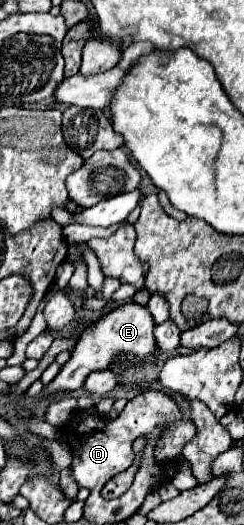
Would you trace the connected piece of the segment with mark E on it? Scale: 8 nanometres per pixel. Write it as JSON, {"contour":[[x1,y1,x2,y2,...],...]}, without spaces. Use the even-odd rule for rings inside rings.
{"contour":[[124,302,112,312,104,314,96,322,92,322,84,334,80,336,70,360,62,366,60,374,48,384,44,394,52,394,56,390,78,390,90,372,106,370,118,356,122,354,134,354,134,356,148,356,154,354,154,320,146,306,140,306,136,302]]}

